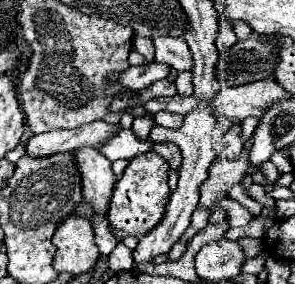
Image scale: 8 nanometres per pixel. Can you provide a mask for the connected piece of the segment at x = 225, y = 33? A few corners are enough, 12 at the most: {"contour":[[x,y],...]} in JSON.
{"contour":[[228,22],[220,24],[218,44],[220,52],[232,48],[236,40]]}

